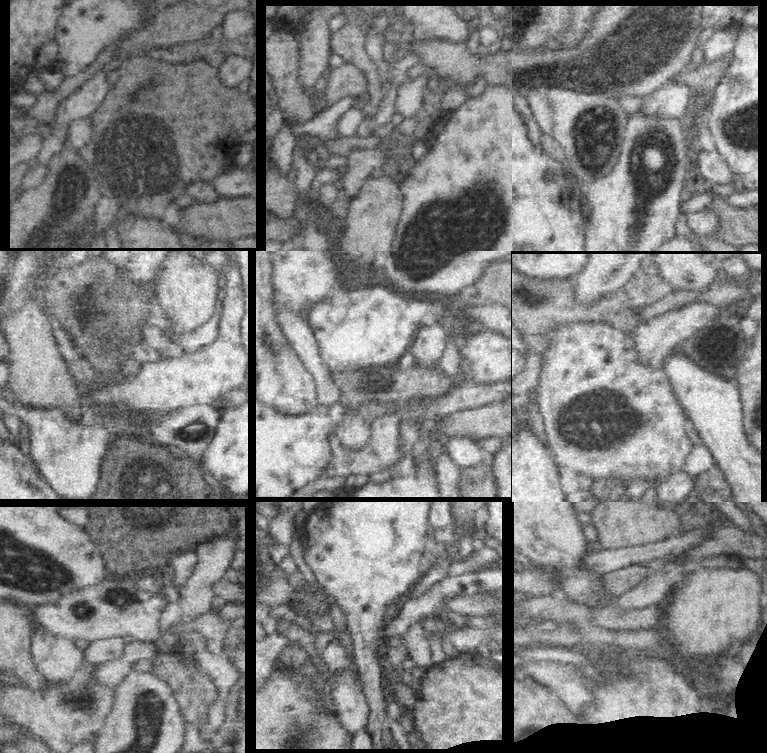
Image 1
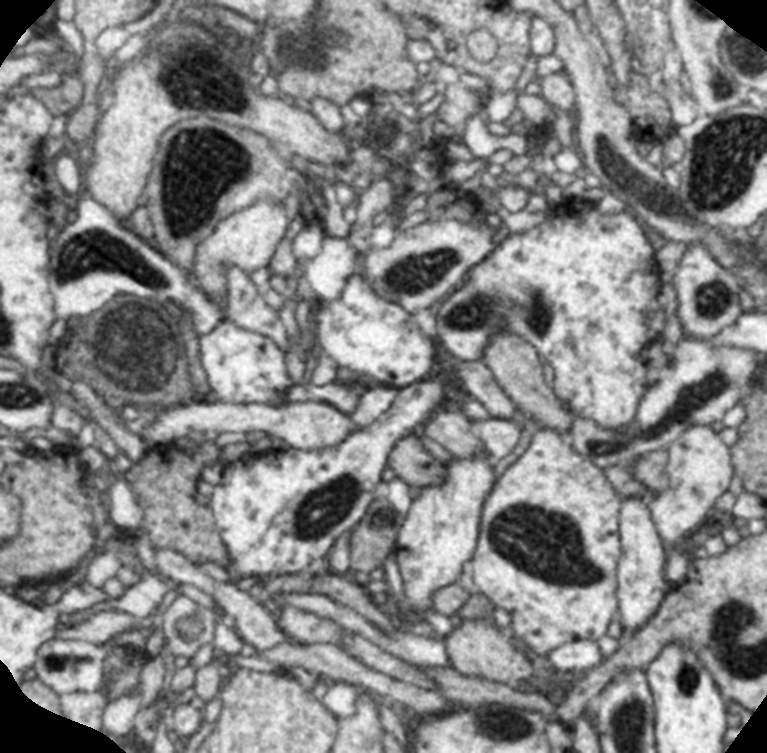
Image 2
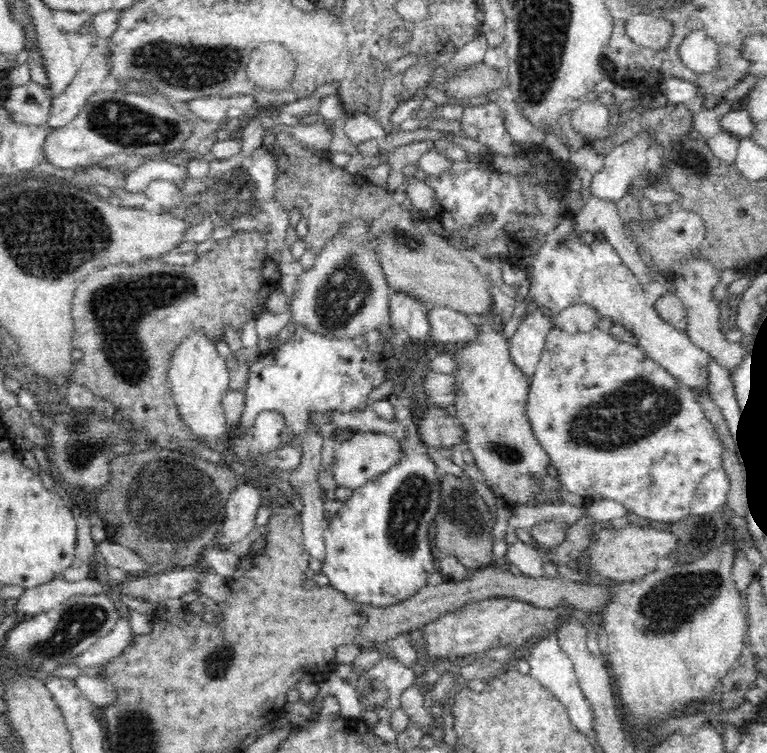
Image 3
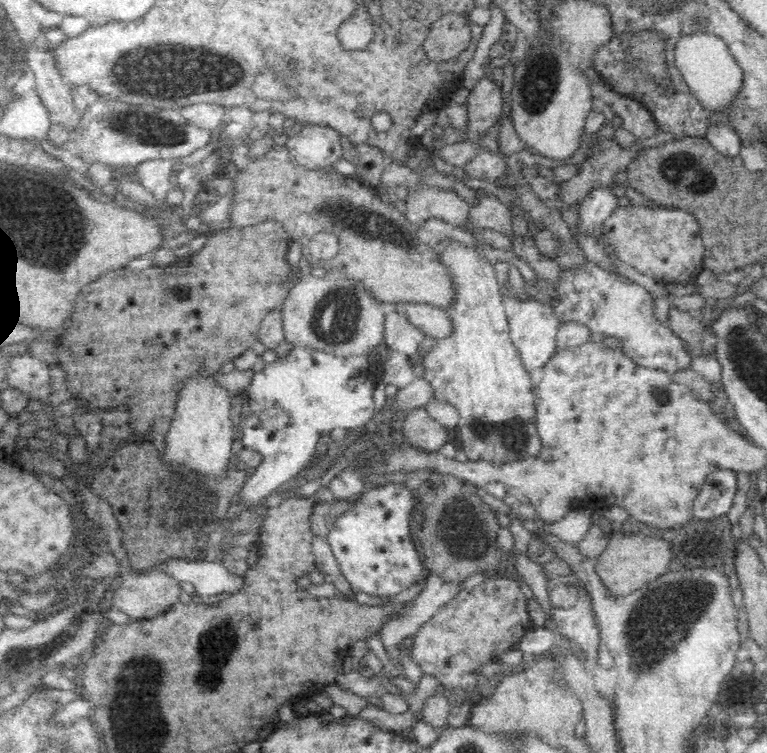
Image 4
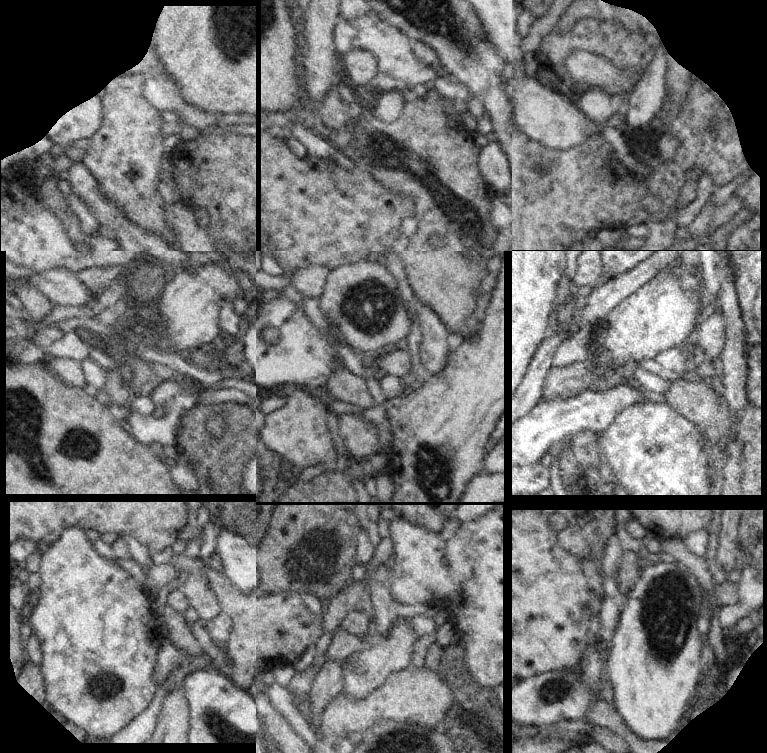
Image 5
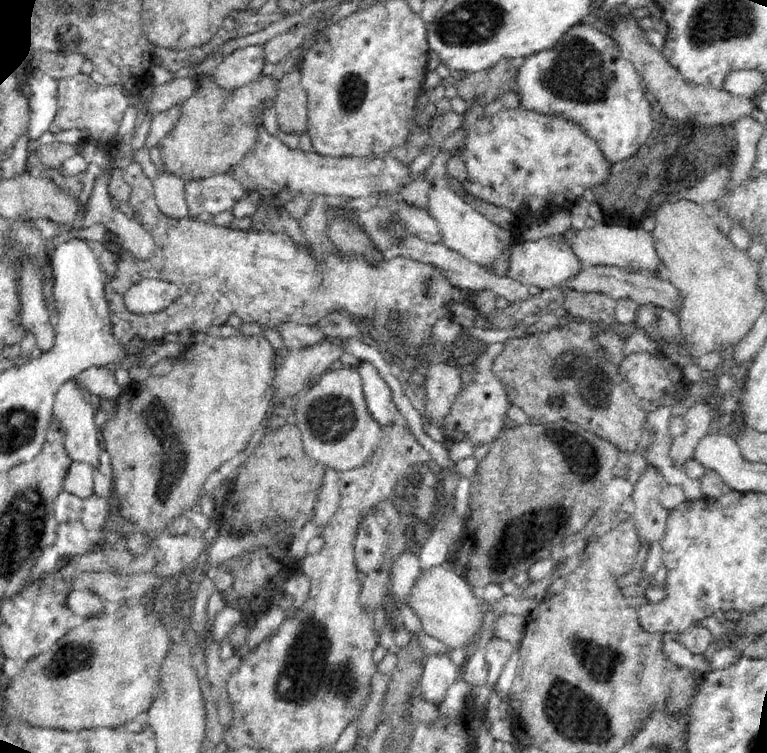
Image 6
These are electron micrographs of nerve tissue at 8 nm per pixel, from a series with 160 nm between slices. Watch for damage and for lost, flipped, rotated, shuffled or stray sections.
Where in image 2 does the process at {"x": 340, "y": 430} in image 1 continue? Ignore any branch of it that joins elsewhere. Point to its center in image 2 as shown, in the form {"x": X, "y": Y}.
{"x": 304, "y": 426}

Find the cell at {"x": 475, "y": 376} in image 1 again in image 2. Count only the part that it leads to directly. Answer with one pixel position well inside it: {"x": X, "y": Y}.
{"x": 499, "y": 438}

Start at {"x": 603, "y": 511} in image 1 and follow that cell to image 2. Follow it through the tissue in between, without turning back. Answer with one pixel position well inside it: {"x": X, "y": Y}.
{"x": 475, "y": 650}

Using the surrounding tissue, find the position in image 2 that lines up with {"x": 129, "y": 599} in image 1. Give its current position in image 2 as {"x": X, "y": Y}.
{"x": 59, "y": 410}

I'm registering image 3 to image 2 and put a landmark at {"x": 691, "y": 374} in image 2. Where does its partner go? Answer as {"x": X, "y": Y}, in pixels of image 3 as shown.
{"x": 631, "y": 194}

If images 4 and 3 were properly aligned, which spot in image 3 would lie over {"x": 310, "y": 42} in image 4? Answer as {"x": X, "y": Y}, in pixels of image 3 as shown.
{"x": 310, "y": 42}

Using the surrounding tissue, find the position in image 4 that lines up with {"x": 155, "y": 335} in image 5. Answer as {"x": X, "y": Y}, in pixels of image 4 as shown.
{"x": 191, "y": 513}

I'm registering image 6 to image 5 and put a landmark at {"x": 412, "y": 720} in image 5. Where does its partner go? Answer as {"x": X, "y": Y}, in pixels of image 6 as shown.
{"x": 685, "y": 213}

